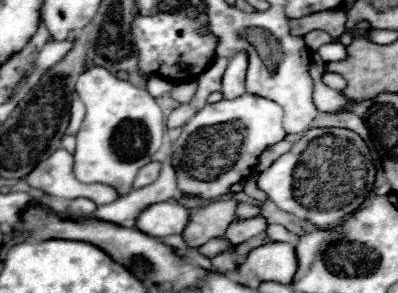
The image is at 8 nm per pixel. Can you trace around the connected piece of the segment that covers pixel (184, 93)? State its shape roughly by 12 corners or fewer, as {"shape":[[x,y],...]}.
{"shape":[[196,81],[180,83],[170,91],[178,103],[188,103],[196,91]]}

